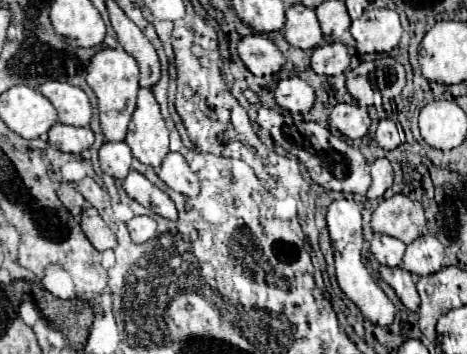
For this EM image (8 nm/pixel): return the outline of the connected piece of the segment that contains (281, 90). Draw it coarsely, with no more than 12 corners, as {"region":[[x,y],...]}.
{"region":[[298,76],[284,78],[274,90],[280,108],[308,112],[314,88]]}

